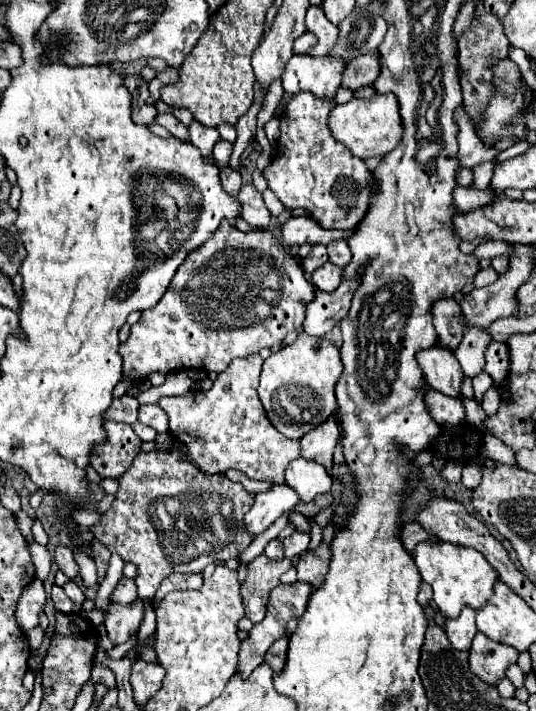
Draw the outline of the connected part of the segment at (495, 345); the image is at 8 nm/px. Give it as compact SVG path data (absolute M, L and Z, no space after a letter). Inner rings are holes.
M490 341L490 345L484 351L484 371L494 379L494 383L500 383L506 379L506 371L510 367L510 359L508 359L508 351L504 343L498 341Z

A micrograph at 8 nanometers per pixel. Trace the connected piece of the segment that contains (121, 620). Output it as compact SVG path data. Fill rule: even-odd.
M136 599L132 605L120 605L120 603L112 603L108 609L108 615L104 619L104 627L108 631L108 637L114 645L124 643L126 639L130 639L132 635L138 633L140 621L142 621L142 601Z

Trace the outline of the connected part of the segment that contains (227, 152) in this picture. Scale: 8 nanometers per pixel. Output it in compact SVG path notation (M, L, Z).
M220 139L220 141L214 145L214 153L212 153L216 165L228 165L230 155L232 155L232 143Z

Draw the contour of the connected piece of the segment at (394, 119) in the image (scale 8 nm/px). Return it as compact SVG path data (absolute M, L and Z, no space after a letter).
M376 93L372 99L352 99L344 105L336 105L330 113L328 127L340 143L344 143L356 157L368 159L374 155L386 155L402 141L402 115L398 99L392 93Z

